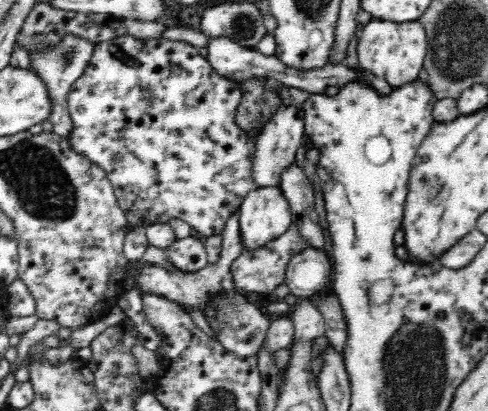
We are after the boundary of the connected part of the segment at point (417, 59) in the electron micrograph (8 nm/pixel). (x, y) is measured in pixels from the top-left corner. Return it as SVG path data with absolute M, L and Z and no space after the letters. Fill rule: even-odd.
M373 18L357 34L356 45L359 67L386 80L394 89L418 79L427 52L427 33L419 20L394 23Z

